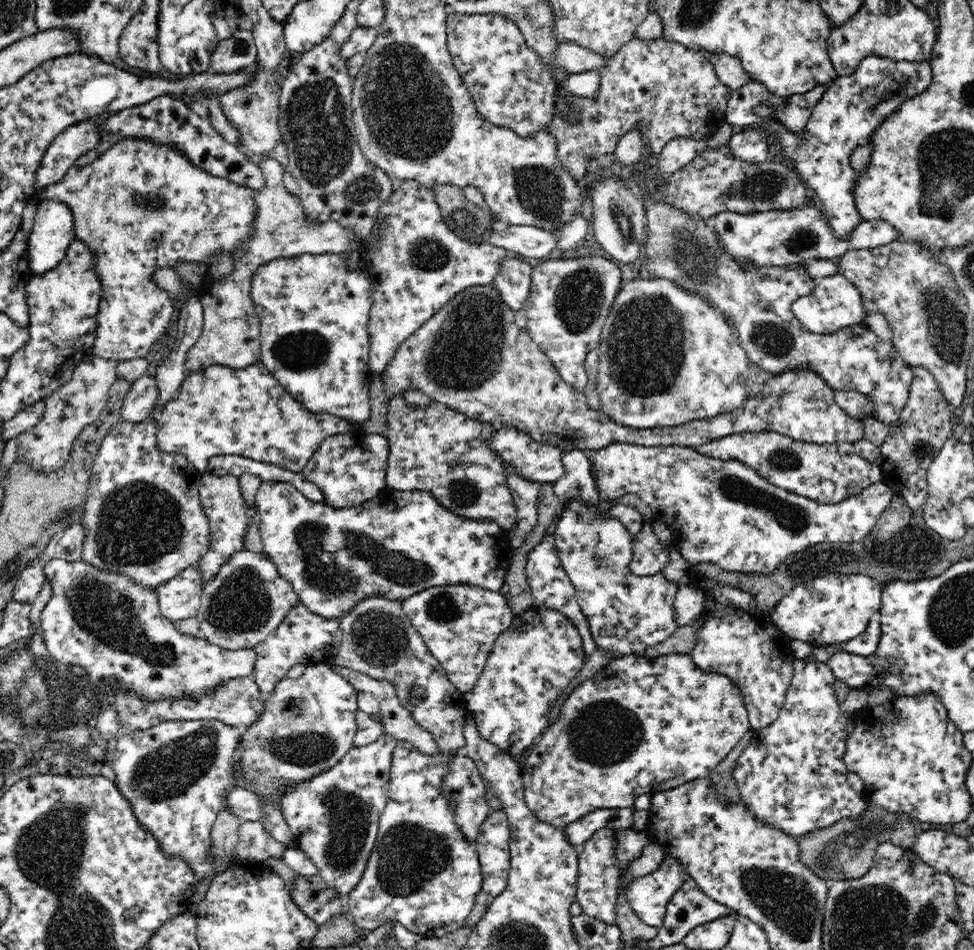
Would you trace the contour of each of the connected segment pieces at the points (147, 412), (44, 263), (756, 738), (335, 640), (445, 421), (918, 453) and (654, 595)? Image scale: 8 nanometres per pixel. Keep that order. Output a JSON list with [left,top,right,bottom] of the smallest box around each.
[[121,375,158,423],[27,200,77,274],[731,657,868,837],[252,602,342,695],[384,396,517,531],[879,367,956,515],[554,501,678,659]]

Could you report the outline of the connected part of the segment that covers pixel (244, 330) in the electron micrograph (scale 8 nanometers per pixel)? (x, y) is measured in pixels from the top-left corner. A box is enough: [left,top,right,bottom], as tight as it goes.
[186,157,361,372]

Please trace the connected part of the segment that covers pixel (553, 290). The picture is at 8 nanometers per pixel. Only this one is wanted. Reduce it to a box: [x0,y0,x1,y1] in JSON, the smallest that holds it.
[523,254,622,392]

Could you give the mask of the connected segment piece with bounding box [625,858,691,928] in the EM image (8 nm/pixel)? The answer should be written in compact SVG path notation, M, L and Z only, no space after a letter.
M665 858L656 872L632 880L625 888L625 895L639 920L658 928L664 921L672 896L688 880L691 877L680 862Z

